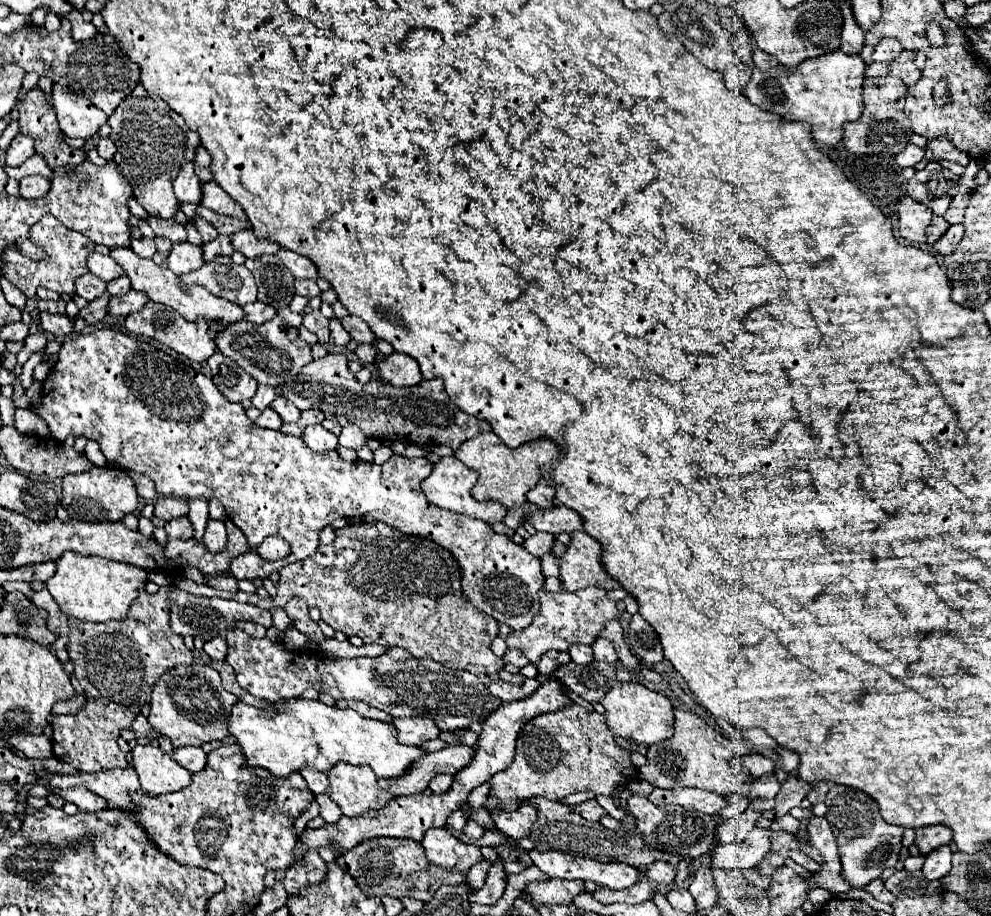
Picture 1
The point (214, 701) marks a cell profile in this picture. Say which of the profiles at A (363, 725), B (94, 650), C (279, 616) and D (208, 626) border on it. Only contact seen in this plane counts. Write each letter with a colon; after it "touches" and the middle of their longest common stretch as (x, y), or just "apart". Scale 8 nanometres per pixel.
A: touches (230, 715)
B: touches (165, 673)
C: apart
D: apart

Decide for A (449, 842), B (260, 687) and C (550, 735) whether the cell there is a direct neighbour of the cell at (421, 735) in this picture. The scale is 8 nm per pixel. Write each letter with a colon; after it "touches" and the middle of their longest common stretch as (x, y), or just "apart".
A: apart
B: touches (421, 716)
C: apart

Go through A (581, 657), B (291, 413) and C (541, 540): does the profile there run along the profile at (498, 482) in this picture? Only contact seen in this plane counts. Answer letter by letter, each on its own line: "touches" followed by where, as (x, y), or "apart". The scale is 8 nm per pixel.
A: apart
B: apart
C: apart

